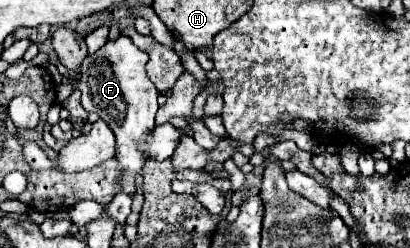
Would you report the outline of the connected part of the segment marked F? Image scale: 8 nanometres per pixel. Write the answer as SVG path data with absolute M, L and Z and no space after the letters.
M118 36L116 40L108 40L98 52L90 54L84 62L82 62L82 72L78 78L78 90L82 92L82 106L88 112L96 112L114 132L116 136L116 158L122 164L122 170L128 170L132 174L138 174L140 168L144 166L144 156L140 154L136 142L148 134L148 130L152 130L156 126L154 116L158 112L158 90L156 86L150 82L148 74L146 74L146 62L148 62L148 54L138 50L130 38L126 36Z

